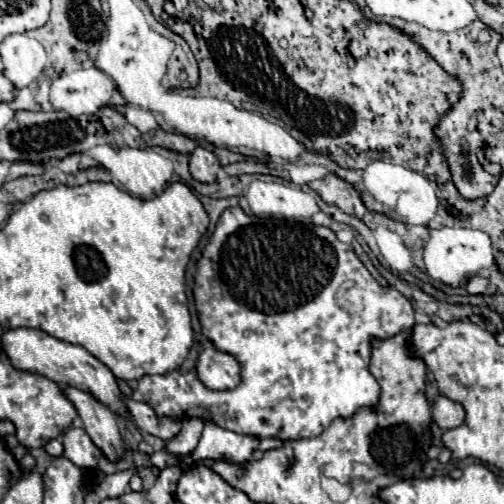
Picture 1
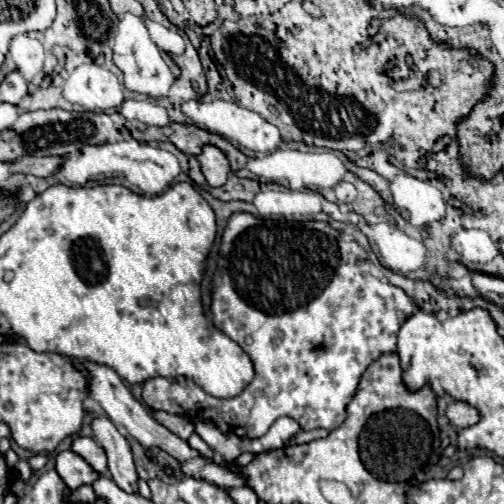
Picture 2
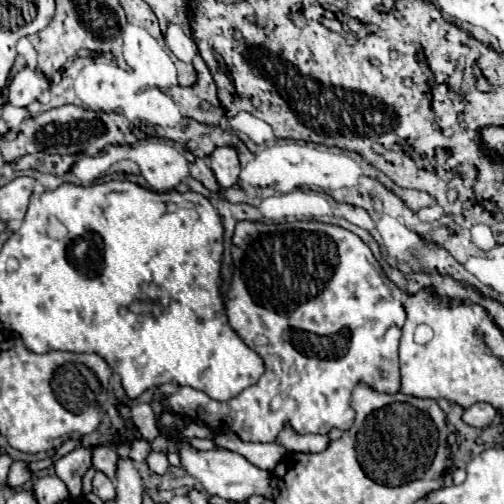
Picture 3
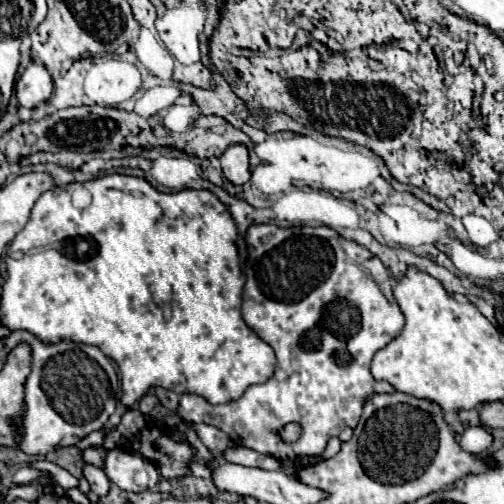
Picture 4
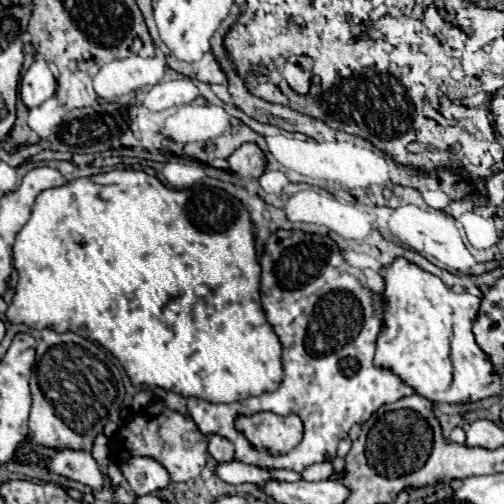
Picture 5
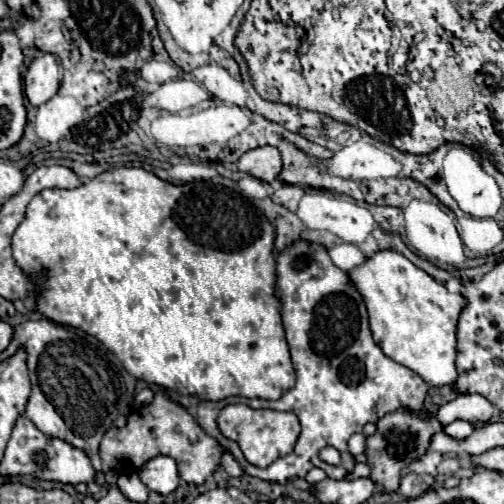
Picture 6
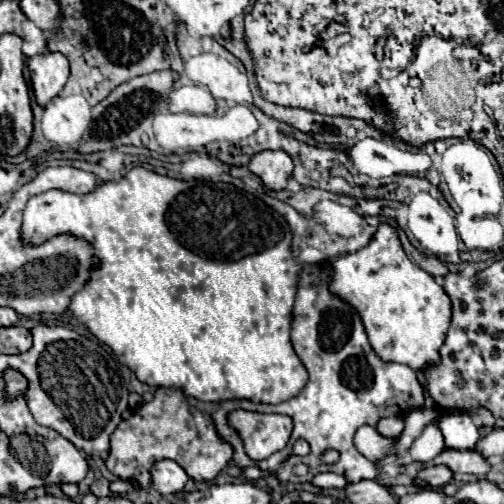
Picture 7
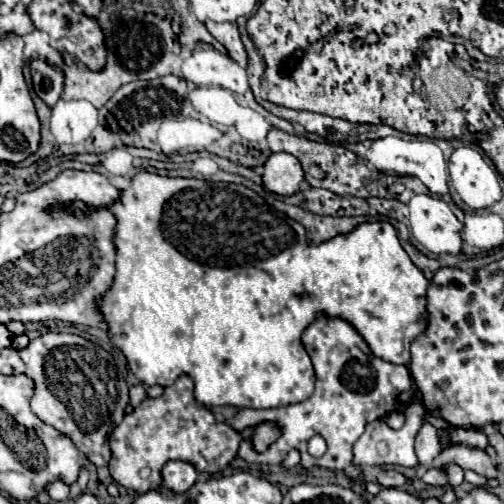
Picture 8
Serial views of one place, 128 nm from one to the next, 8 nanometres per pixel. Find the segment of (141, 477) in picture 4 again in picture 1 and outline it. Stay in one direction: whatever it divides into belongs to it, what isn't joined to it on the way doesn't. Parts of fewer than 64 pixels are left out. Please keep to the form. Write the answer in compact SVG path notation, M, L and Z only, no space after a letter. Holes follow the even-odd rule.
M70 426L64 432L62 444L64 444L64 456L68 460L72 460L76 466L88 468L88 470L98 466L98 458L100 458L102 452L94 446L94 442L90 440L90 436L82 428Z

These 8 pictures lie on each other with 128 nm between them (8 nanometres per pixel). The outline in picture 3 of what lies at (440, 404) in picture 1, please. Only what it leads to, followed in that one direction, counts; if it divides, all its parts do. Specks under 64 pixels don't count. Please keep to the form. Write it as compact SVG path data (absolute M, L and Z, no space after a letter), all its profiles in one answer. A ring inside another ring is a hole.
M484 402L466 408L464 414L462 414L462 420L468 426L474 426L474 428L486 428L486 426L492 424L494 418L496 418L496 410L490 404L484 404Z

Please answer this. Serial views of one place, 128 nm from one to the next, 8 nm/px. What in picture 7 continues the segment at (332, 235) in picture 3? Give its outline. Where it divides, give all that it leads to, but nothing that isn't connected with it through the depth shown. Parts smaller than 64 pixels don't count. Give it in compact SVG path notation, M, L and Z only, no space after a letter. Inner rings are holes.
M328 264L322 266L304 266L300 276L298 276L298 290L296 290L296 300L292 308L292 346L302 360L306 372L308 372L308 382L302 388L302 392L286 402L280 404L256 404L250 400L226 400L220 402L216 412L212 412L212 422L216 426L218 436L232 444L234 448L234 462L236 466L258 466L260 470L270 472L282 482L310 482L312 476L318 472L334 472L344 476L348 482L358 482L358 480L374 480L378 470L374 468L372 462L368 462L352 444L354 432L368 424L376 426L380 418L386 416L406 416L412 412L412 408L424 408L424 388L418 382L416 372L410 366L396 364L396 362L384 362L376 352L372 350L364 324L358 316L358 312L342 298L332 294L328 290L330 284L330 268ZM244 408L244 410L254 410L254 412L278 412L278 414L288 414L294 420L294 432L288 442L288 446L270 458L262 462L254 462L246 456L244 446L236 432L228 426L226 414L230 410ZM298 438L304 438L310 442L312 452L308 456L294 456L292 446ZM328 448L334 448L340 452L340 462L334 466L322 464L320 454ZM304 462L310 466L308 476L294 476L292 468L294 464Z

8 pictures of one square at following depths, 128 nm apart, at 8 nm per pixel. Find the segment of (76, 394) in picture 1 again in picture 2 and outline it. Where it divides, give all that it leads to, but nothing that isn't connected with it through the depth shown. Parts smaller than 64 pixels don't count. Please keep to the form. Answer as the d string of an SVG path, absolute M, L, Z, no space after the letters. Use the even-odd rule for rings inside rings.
M94 416L90 426L94 432L94 440L104 448L108 456L108 470L112 474L112 480L126 492L138 492L138 474L126 438L116 430L108 416Z

